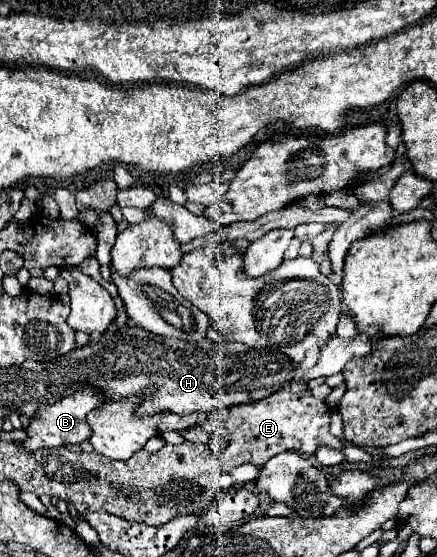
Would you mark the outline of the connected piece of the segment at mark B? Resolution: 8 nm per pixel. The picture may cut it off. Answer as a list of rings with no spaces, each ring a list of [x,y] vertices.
[[[84,386],[82,390],[54,402],[54,404],[42,404],[38,410],[38,416],[30,422],[26,428],[26,440],[18,440],[16,446],[24,452],[34,452],[38,448],[56,448],[56,446],[66,446],[66,444],[80,444],[84,440],[90,440],[90,424],[86,420],[86,414],[98,406],[102,406],[106,398],[102,396],[100,388],[94,386]]]

